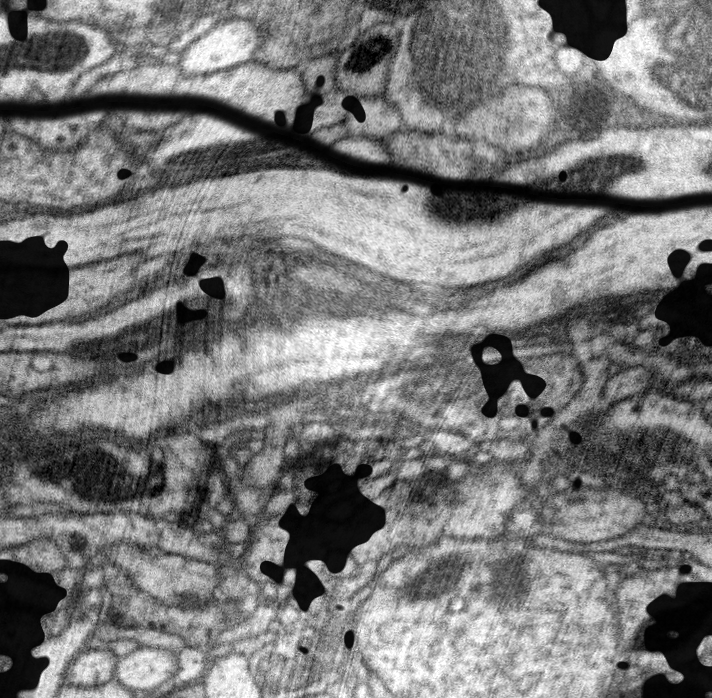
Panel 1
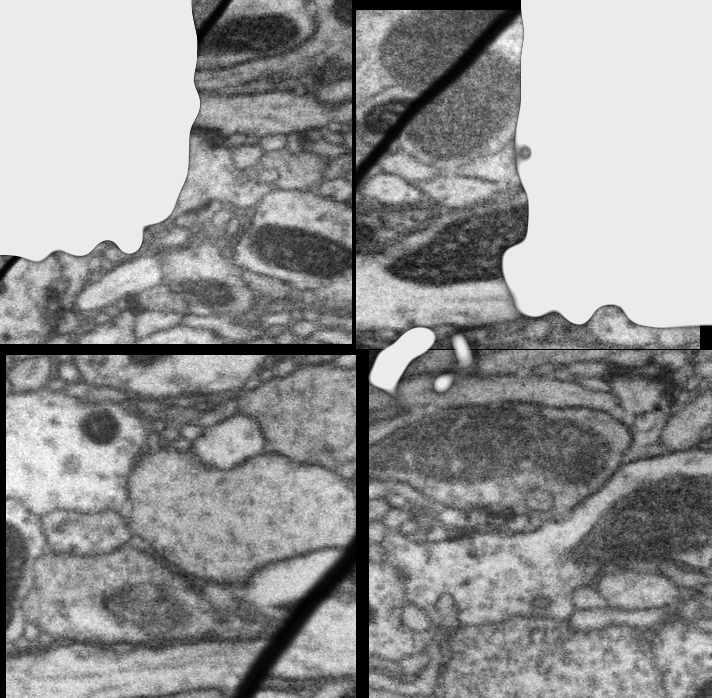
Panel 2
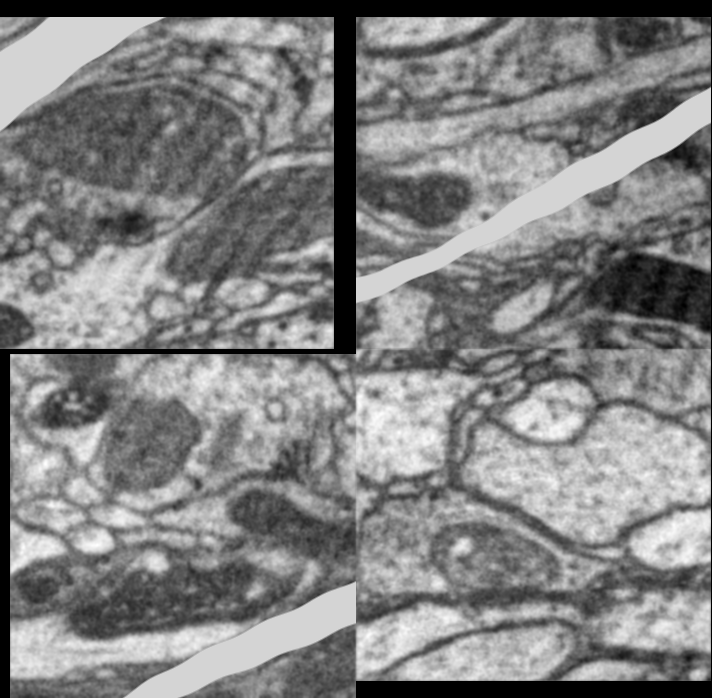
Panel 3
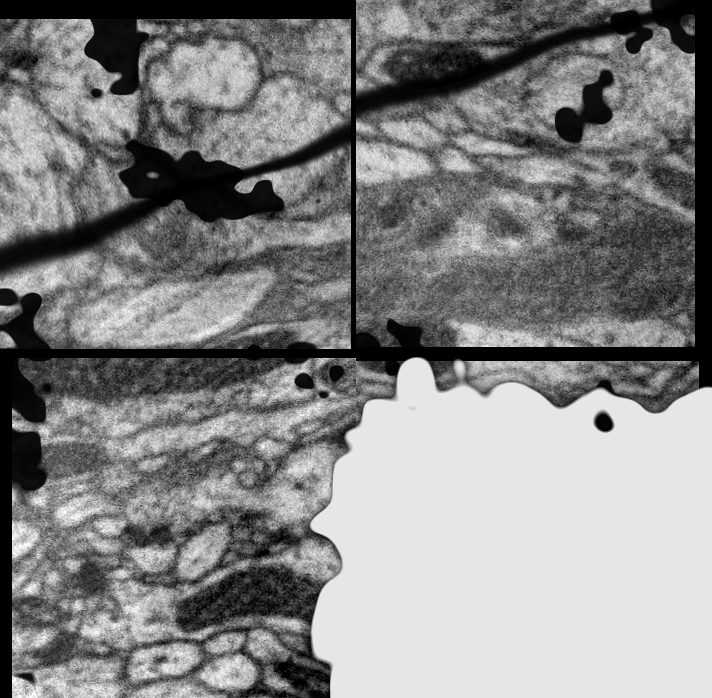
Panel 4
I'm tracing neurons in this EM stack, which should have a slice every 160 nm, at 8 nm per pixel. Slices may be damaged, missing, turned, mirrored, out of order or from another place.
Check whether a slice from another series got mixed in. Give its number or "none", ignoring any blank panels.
none

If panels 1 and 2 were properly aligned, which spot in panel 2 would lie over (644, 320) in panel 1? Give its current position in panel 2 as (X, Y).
(666, 388)

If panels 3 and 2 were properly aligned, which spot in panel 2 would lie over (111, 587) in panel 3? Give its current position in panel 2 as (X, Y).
(445, 239)

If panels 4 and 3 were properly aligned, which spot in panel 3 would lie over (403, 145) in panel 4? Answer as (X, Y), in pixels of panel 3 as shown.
(77, 533)

